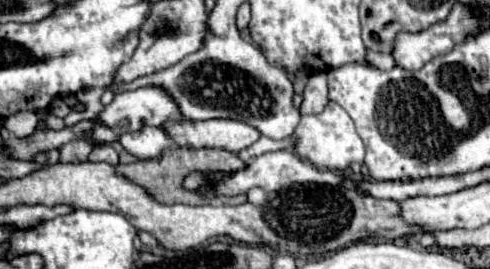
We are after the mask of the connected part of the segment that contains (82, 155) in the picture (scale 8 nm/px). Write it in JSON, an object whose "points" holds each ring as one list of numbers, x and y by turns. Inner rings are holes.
{"points":[[78,139,78,141,66,143,60,149,60,161,62,163,84,163,84,161,88,161,90,151,92,151,92,145]]}

